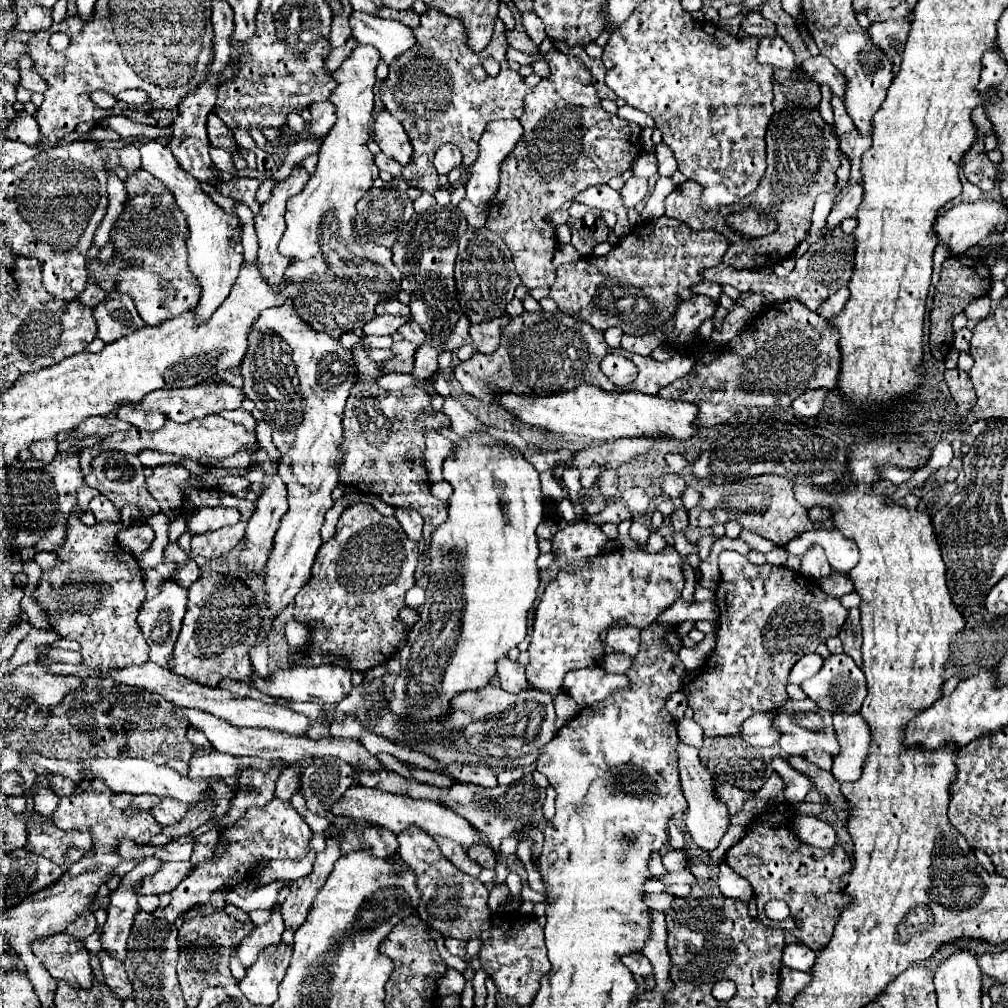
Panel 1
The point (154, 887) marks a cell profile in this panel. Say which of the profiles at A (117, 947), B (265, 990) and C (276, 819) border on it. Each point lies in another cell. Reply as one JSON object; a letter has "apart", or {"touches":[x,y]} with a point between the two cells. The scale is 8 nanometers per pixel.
{"A":{"touches":[144,877]},"B":"apart","C":{"touches":[181,881]}}

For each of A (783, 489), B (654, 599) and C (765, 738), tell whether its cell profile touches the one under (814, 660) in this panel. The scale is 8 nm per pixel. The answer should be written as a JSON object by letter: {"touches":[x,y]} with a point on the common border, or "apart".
{"A":"apart","B":"apart","C":"apart"}

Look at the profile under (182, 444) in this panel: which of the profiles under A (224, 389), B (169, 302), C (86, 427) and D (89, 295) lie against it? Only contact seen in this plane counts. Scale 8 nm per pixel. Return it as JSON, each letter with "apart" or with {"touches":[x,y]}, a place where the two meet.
{"A":{"touches":[191,419]},"B":"apart","C":{"touches":[117,431]},"D":"apart"}

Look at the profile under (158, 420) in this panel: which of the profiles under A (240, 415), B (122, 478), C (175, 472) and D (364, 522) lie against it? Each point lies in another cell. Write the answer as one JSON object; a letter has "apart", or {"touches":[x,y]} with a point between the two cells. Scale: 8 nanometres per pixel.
{"A":"apart","B":"apart","C":"apart","D":"apart"}

